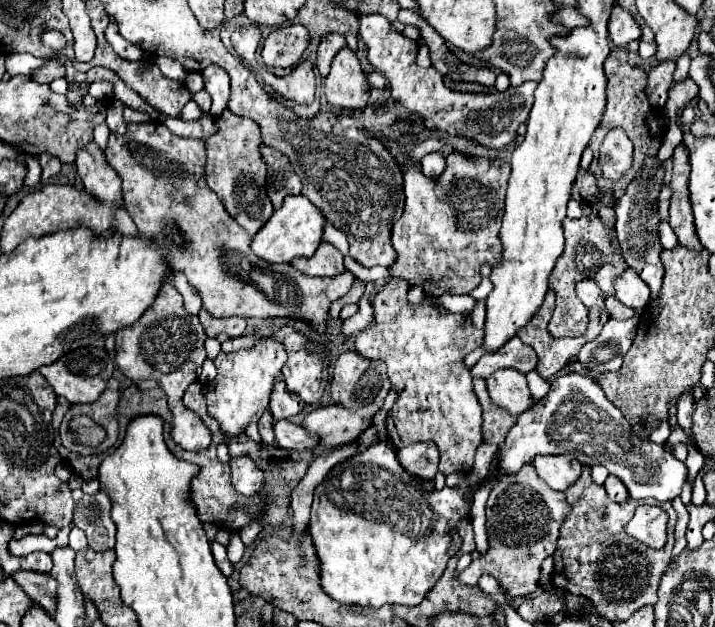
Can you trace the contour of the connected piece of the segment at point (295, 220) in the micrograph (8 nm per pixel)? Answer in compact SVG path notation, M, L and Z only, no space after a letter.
M289 195L285 197L281 209L273 211L271 219L253 237L251 251L267 263L289 263L295 257L311 257L311 253L315 253L317 245L321 243L323 221L325 217L315 205L311 205L311 201L307 201L307 197Z

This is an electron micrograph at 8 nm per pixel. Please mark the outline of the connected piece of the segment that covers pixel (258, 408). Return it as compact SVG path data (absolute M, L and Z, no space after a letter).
M259 339L253 347L219 353L213 361L217 367L217 377L207 385L209 413L221 423L227 435L239 435L251 421L259 421L269 405L273 383L281 377L281 367L287 361L287 353L275 339Z

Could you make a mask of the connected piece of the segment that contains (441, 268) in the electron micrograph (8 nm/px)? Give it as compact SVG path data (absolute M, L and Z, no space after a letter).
M451 153L447 155L447 167L441 175L439 181L431 181L427 177L423 177L421 171L409 167L405 173L403 173L403 185L405 185L405 211L401 215L401 219L393 225L393 231L391 231L391 243L393 243L393 249L397 251L397 259L395 263L389 267L389 273L391 277L399 277L399 279L407 279L411 281L411 285L419 285L425 289L427 295L433 295L433 297L441 297L443 293L449 293L449 295L465 295L465 293L471 293L479 283L481 283L481 267L483 263L489 263L491 267L499 265L499 261L503 259L503 245L499 241L499 229L501 229L501 219L503 219L503 213L505 213L505 189L507 189L507 179L509 179L509 173L511 173L511 167L505 159L467 159L465 155L461 153Z

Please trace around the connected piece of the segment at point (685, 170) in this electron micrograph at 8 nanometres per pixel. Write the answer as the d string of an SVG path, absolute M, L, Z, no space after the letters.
M677 145L673 153L673 179L671 179L673 195L669 207L669 225L673 227L681 245L687 245L687 239L697 239L691 217L689 193L687 193L689 171L691 169L687 165L687 149L683 149L683 145Z

